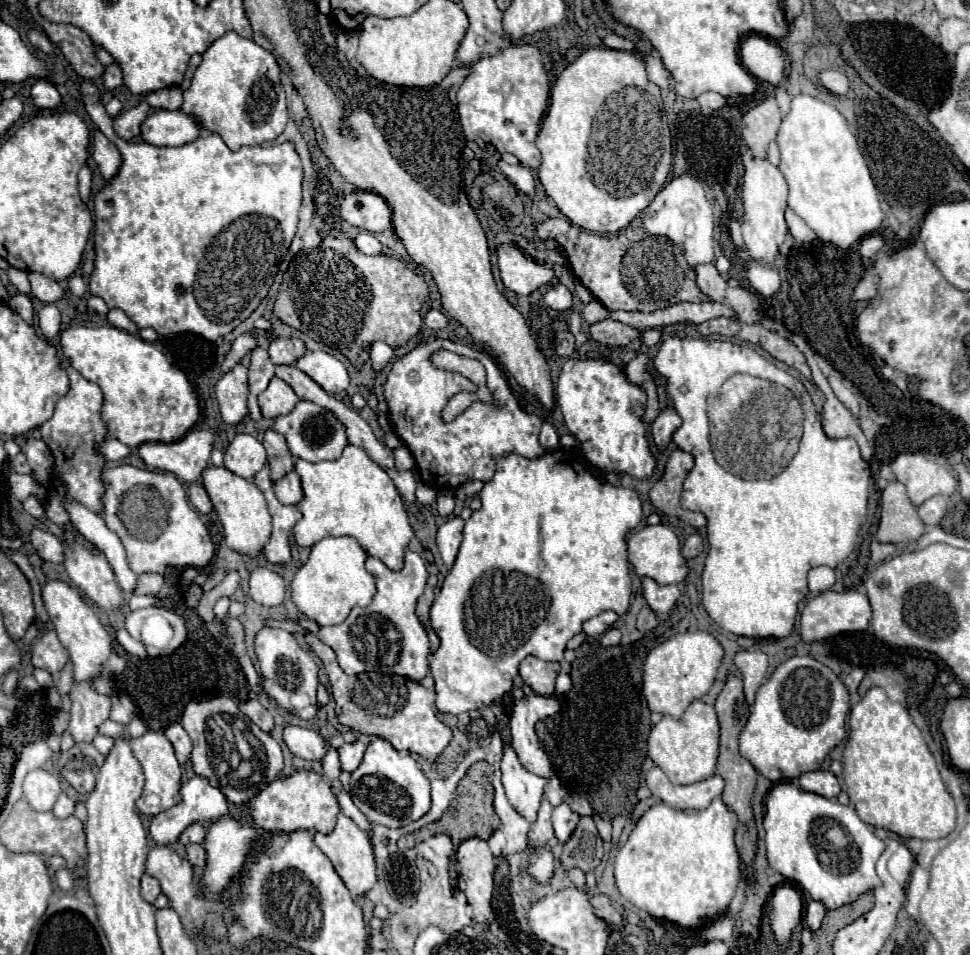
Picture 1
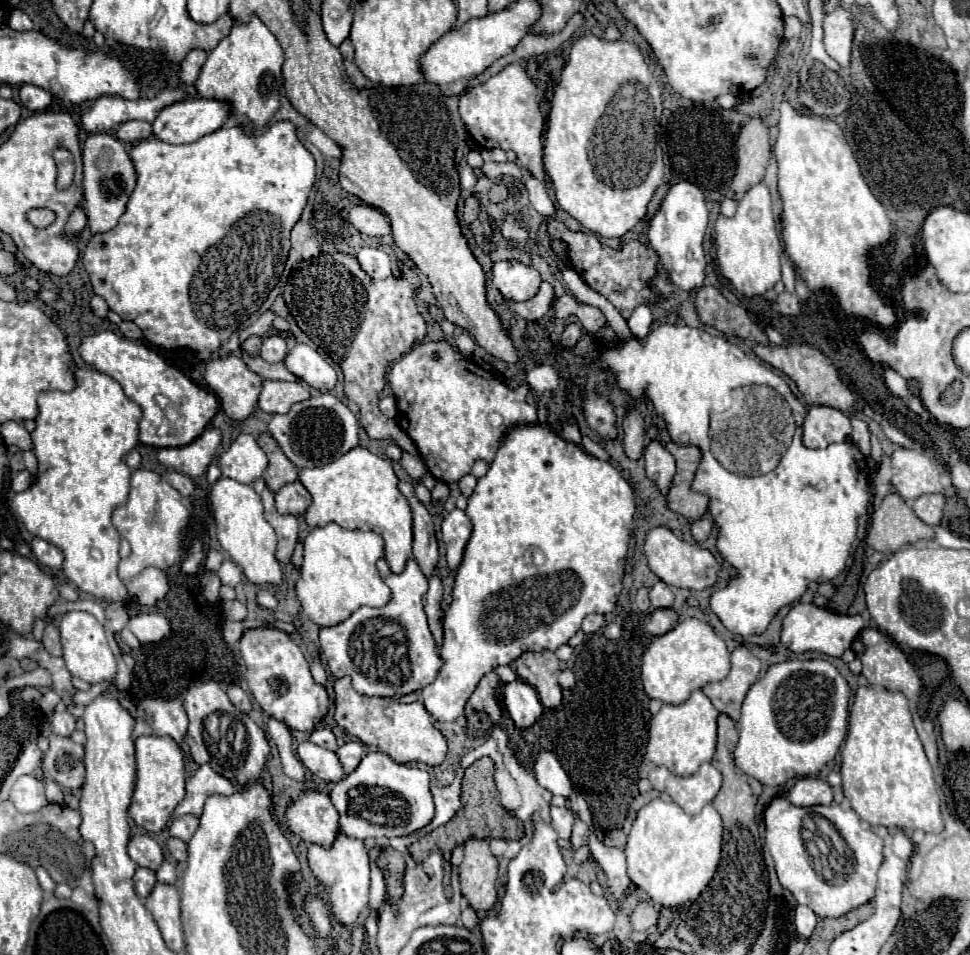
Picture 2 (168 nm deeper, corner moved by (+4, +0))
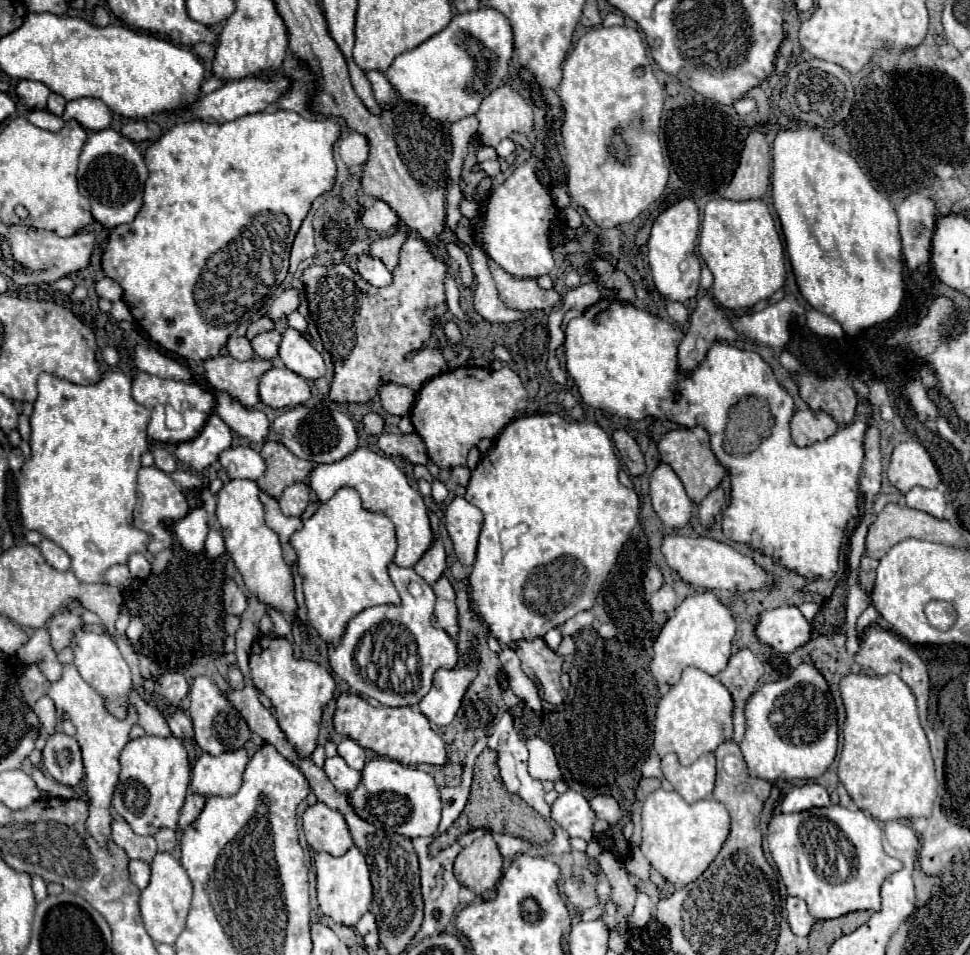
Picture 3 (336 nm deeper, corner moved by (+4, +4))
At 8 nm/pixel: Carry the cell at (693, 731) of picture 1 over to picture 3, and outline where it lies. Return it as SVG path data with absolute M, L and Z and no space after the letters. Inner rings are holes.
M686 668L682 680L664 694L656 708L654 750L660 758L674 752L680 764L690 766L698 756L714 752L722 742L732 740L732 696L710 674L698 668Z

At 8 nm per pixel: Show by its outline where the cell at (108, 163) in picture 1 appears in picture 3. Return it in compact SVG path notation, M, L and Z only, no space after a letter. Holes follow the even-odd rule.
M116 130L92 132L82 148L80 166L78 166L78 186L80 194L90 200L92 216L104 228L116 228L128 224L136 218L142 206L142 190L148 170L142 154L136 146Z

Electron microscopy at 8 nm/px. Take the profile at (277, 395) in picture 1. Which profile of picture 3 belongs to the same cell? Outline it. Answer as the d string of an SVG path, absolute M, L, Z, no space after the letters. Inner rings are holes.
M270 368L260 380L260 400L272 408L292 408L308 398L308 382L288 368Z

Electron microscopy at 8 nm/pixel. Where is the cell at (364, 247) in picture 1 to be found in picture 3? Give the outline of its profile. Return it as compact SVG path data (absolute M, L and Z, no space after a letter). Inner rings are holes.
M362 252L356 258L356 270L364 280L368 280L372 286L388 286L392 282L390 270L382 264L382 260L370 256L370 252Z

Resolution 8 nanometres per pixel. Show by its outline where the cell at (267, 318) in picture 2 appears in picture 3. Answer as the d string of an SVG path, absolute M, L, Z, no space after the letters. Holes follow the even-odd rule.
M286 290L286 292L282 292L282 294L274 300L274 304L270 306L268 318L276 322L276 320L288 316L290 312L294 312L296 308L298 308L298 290Z

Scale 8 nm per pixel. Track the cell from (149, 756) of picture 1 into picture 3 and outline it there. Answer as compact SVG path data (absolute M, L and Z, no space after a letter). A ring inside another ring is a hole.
M176 736L134 738L122 750L120 766L120 784L114 792L112 808L136 834L154 834L158 828L176 830L178 812L184 804L190 782L190 764L182 740Z

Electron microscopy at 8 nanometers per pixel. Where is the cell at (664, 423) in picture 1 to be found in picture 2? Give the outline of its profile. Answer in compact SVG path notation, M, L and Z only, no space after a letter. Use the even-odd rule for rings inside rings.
M652 442L644 450L644 460L646 460L646 476L660 490L660 494L666 496L672 484L672 476L676 472L674 456L660 442Z

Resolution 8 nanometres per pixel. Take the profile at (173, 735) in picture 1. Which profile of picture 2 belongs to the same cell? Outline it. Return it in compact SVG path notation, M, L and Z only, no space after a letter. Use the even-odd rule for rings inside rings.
M144 698L140 700L138 704L130 704L130 712L134 714L134 718L144 718L156 736L170 736L174 738L176 742L180 742L186 734L186 728L188 728L188 716L186 716L186 710L184 710L184 704L180 698Z

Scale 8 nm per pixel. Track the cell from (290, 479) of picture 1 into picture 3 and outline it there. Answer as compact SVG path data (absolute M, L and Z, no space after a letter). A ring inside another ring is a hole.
M296 482L296 484L290 484L282 498L278 500L280 502L280 508L282 508L282 514L284 516L300 516L306 506L310 504L310 488L306 482Z

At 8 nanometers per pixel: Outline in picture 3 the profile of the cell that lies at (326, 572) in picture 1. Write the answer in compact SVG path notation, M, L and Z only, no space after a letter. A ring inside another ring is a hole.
M340 488L326 504L320 504L316 514L292 536L292 546L298 552L308 618L324 642L338 640L348 620L364 608L400 604L386 570L396 552L394 524L384 514L364 510L356 490Z

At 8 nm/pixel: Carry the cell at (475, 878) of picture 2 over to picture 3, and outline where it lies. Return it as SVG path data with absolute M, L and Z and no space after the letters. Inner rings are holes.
M492 834L476 838L458 854L454 874L462 886L470 888L478 896L496 886L498 878L502 876L502 858Z

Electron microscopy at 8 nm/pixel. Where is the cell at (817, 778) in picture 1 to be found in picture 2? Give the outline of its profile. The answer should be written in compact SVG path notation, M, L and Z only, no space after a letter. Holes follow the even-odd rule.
M800 778L788 792L788 800L794 806L832 804L832 788L820 778Z

